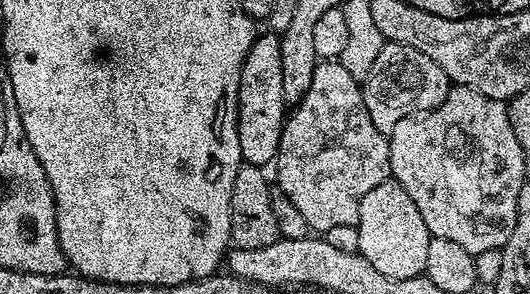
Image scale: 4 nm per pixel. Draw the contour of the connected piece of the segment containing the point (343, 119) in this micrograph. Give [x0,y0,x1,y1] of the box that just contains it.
[273,60,391,234]

